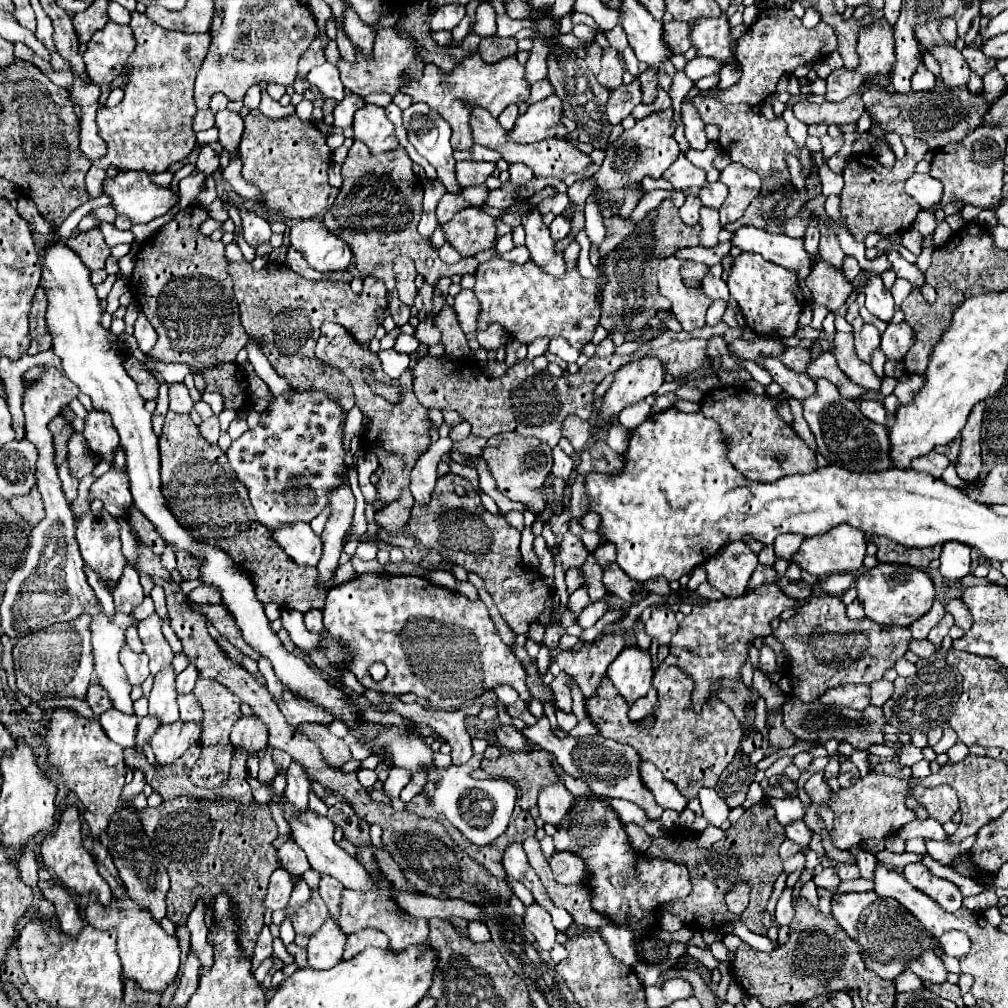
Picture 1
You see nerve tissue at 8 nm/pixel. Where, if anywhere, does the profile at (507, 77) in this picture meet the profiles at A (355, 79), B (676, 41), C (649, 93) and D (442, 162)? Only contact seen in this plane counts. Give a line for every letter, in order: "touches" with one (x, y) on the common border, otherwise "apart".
A: touches (411, 79)
B: apart
C: apart
D: touches (442, 119)

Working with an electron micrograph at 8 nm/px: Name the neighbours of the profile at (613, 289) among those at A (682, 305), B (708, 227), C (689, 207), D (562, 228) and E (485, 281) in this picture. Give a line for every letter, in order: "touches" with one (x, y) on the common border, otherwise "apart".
A: touches (658, 284)
B: touches (699, 233)
C: touches (683, 221)
D: apart
E: touches (606, 274)

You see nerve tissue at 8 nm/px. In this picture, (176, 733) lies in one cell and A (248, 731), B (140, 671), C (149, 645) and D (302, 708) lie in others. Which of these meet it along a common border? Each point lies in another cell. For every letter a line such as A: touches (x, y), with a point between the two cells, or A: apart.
A: apart
B: apart
C: apart
D: apart

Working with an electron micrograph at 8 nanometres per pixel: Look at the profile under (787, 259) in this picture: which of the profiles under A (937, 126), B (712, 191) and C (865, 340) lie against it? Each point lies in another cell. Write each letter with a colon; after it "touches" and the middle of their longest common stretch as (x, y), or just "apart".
A: apart
B: apart
C: apart

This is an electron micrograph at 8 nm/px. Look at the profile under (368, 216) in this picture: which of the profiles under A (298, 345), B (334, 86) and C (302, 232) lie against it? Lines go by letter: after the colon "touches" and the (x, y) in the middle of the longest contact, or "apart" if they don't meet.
A: touches (384, 285)
B: apart
C: touches (338, 237)

